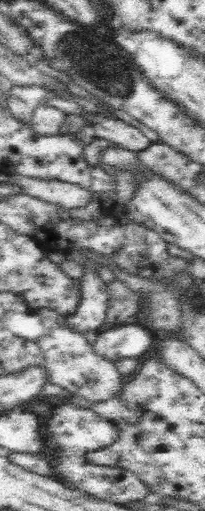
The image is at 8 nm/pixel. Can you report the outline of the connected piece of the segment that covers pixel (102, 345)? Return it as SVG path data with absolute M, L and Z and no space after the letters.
M131 320L129 324L102 327L97 330L97 336L91 340L89 348L95 356L101 356L117 365L122 360L135 358L141 354L148 356L152 336L149 336L147 328L143 330L141 326L135 324L135 320Z

